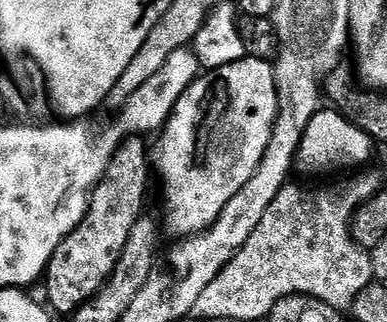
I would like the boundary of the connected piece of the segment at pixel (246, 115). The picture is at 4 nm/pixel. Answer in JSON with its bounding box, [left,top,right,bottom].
[153,57,278,237]

